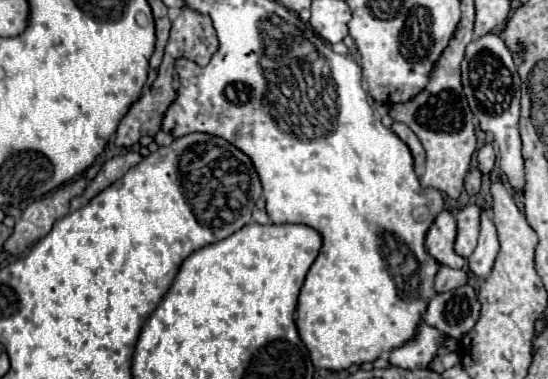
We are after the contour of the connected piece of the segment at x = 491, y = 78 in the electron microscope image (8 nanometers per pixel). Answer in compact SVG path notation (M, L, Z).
M487 33L473 39L467 47L465 59L461 63L463 91L469 101L471 111L477 115L481 129L493 133L495 145L499 149L499 167L507 175L511 187L517 193L525 189L525 165L521 157L521 137L517 131L519 123L519 99L521 99L521 79L517 75L517 65L511 51L505 47L497 33Z

